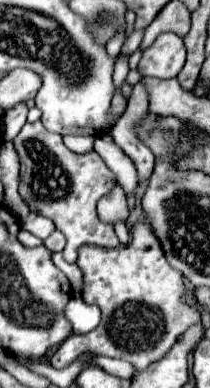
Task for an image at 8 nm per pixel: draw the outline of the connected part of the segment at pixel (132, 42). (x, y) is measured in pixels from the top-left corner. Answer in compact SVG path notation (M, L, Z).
M144 30L132 32L132 34L126 38L126 42L124 42L124 46L122 46L120 54L122 54L122 56L126 56L126 58L130 58L130 56L138 50L138 46L140 46L140 42L142 42L142 34L144 34Z

